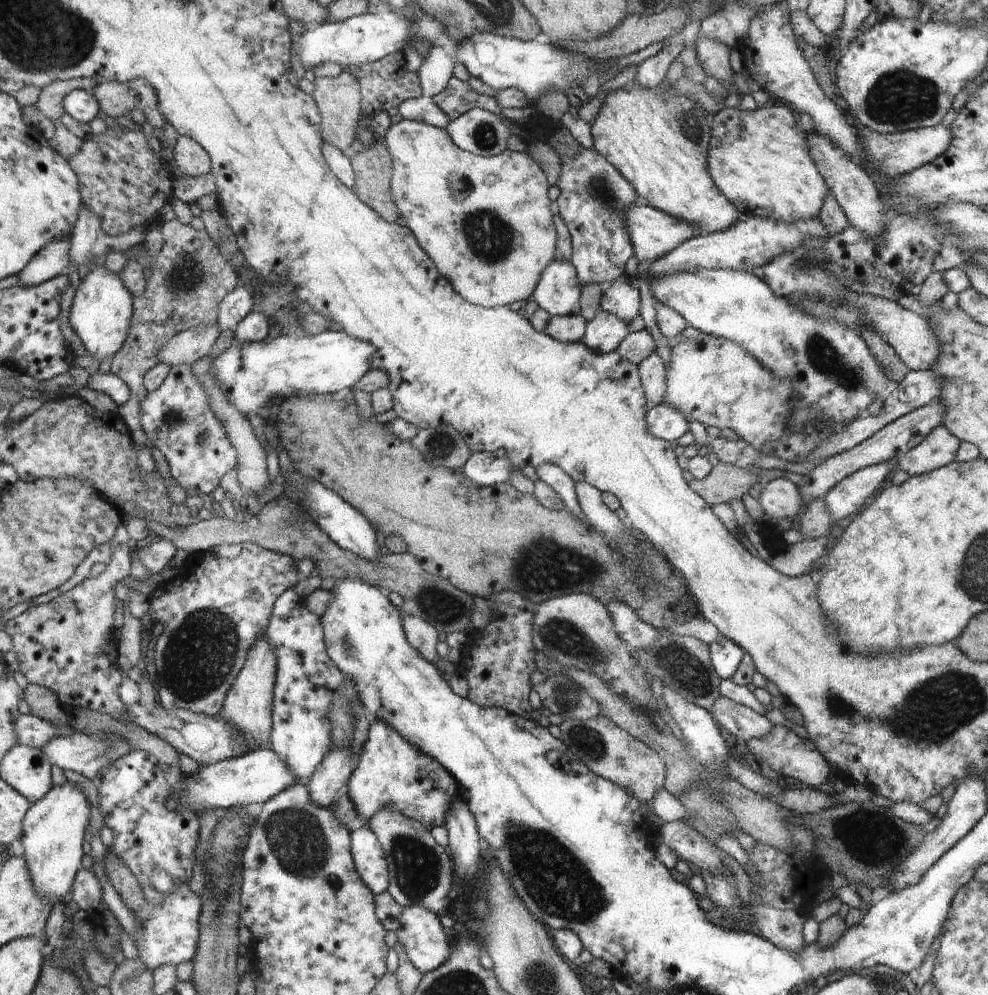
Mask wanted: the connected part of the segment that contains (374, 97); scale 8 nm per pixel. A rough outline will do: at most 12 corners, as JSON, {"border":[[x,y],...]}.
{"border":[[405,56],[346,70],[361,81],[364,122],[422,94]]}

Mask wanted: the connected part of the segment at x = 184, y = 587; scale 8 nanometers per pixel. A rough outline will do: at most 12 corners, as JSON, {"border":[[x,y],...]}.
{"border":[[241,543],[150,596],[159,700],[218,717],[298,580]]}

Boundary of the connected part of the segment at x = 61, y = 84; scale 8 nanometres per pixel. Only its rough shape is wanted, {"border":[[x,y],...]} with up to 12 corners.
{"border":[[56,80],[44,88],[37,105],[54,122],[67,112],[66,96],[78,80]]}

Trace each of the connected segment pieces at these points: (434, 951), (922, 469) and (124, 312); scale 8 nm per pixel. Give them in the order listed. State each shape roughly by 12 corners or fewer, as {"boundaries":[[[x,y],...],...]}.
{"boundaries":[[[403,908],[392,939],[422,974],[450,959],[438,916]],[[936,426],[920,444],[900,456],[909,477],[954,461],[960,444]],[[104,264],[83,279],[70,324],[104,362],[125,348],[135,297]]]}

